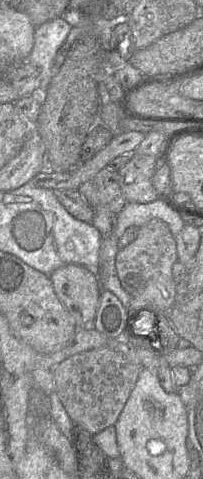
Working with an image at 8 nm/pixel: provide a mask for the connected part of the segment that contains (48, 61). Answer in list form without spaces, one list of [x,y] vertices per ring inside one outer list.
[[[58,17],[41,24],[35,29],[34,46],[28,61],[36,66],[41,74],[40,85],[31,94],[41,105],[53,78],[54,58],[67,39],[71,28],[72,26],[63,17]]]

